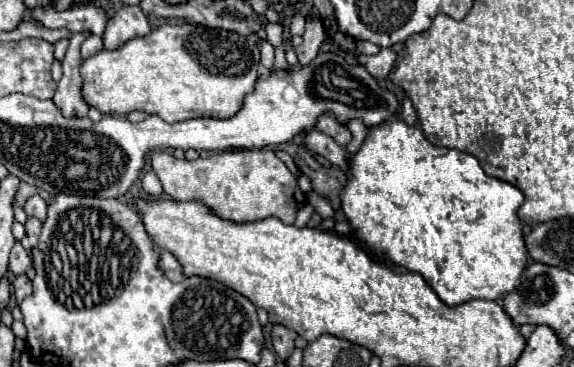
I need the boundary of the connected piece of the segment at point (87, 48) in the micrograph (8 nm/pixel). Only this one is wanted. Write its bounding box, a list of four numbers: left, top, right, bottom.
[80,35,104,57]

